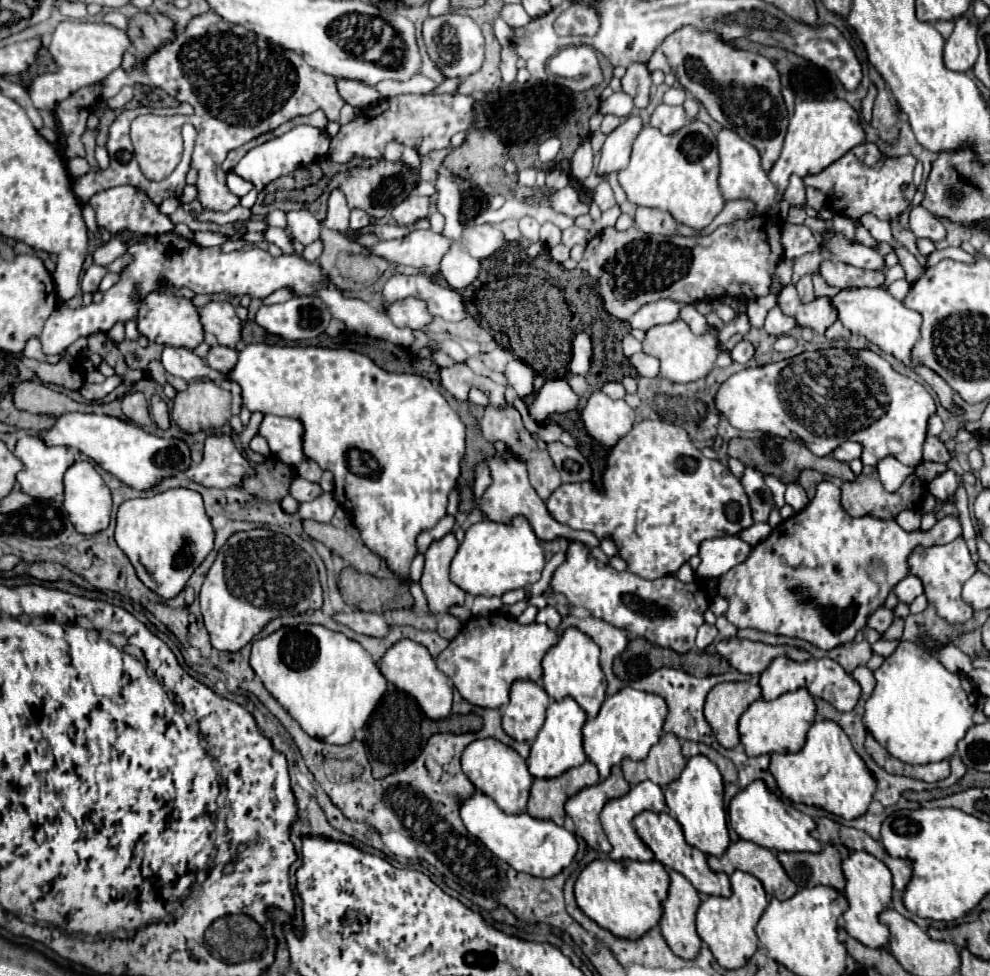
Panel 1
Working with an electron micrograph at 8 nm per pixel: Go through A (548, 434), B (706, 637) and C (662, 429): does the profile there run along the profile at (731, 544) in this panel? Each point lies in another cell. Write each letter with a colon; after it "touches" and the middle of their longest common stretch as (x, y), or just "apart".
A: apart
B: apart
C: touches (713, 538)

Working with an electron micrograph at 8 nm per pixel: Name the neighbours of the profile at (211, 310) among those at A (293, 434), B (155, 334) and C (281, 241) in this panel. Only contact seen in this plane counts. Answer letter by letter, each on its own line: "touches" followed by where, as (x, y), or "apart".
A: apart
B: touches (199, 318)
C: apart

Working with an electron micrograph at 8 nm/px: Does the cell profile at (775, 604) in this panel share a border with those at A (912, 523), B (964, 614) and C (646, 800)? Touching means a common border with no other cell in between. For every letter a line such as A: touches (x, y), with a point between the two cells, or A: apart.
A: touches (903, 528)
B: touches (927, 546)
C: apart

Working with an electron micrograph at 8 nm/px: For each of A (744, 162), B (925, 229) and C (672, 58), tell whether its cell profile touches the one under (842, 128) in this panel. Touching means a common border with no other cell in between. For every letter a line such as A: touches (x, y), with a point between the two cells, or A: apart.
A: touches (774, 186)
B: apart
C: touches (782, 145)

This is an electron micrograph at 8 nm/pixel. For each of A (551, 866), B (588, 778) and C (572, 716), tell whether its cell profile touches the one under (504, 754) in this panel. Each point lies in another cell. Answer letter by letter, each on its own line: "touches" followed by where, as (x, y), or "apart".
A: touches (497, 804)
B: touches (529, 794)
C: touches (528, 769)

